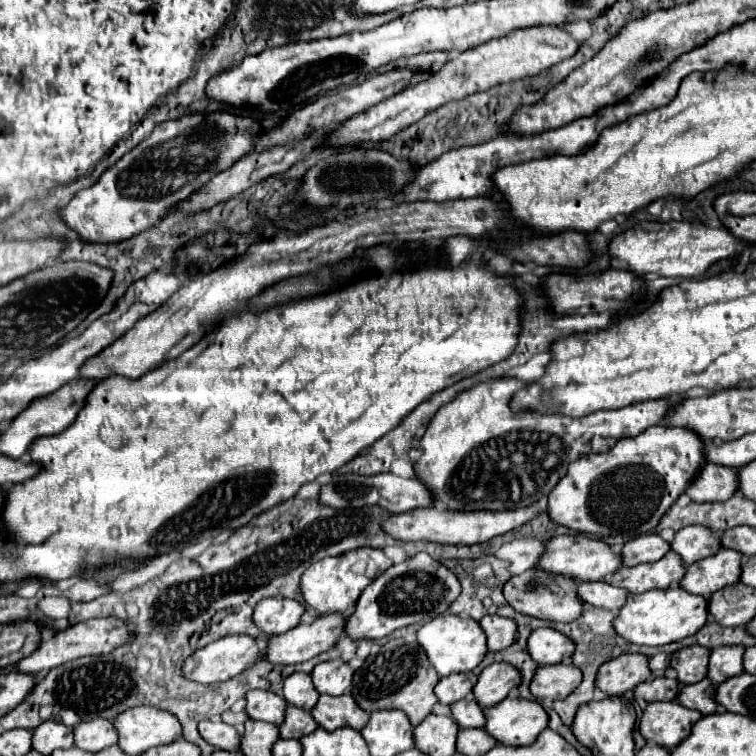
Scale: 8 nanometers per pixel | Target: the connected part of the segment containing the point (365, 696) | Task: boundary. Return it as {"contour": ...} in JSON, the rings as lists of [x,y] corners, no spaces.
{"contour":[[[390,639],[354,673],[350,693],[358,707],[362,707],[366,713],[380,709],[402,709],[410,723],[416,727],[424,721],[424,717],[432,713],[432,707],[438,701],[434,695],[434,685],[438,679],[438,673],[430,669],[430,661],[426,661],[426,653],[422,653],[422,647],[416,641]]]}

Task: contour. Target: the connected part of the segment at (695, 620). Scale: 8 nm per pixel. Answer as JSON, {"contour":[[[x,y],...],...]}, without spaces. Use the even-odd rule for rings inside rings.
{"contour":[[[680,587],[672,589],[652,589],[642,595],[628,595],[626,603],[614,617],[614,631],[624,637],[628,643],[636,645],[668,645],[672,641],[680,641],[684,637],[694,635],[708,619],[706,613],[706,597],[690,595]]]}

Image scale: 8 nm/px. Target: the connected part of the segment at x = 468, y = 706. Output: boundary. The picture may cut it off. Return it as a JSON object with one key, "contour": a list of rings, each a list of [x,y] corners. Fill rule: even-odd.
{"contour":[[[468,695],[456,703],[450,705],[450,711],[452,711],[452,717],[456,719],[458,727],[462,729],[470,729],[470,727],[482,727],[484,725],[484,713],[480,709],[480,705],[476,705],[474,697]]]}

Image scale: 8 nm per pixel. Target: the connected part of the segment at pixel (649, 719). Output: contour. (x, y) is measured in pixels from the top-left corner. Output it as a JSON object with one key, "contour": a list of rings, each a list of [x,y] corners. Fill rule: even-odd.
{"contour":[[[676,701],[648,703],[640,719],[640,733],[646,741],[672,749],[678,745],[678,741],[690,735],[694,721],[698,721],[700,717],[702,715],[698,711],[680,707]]]}

